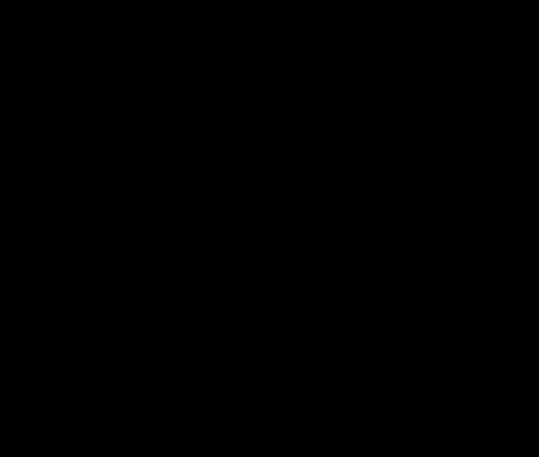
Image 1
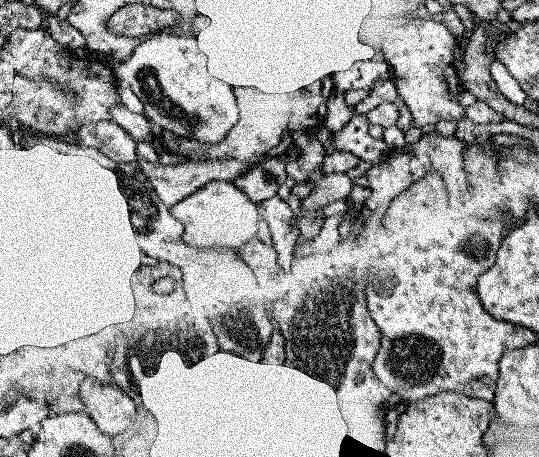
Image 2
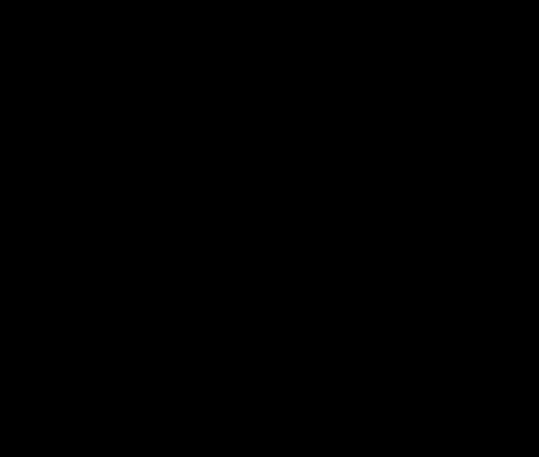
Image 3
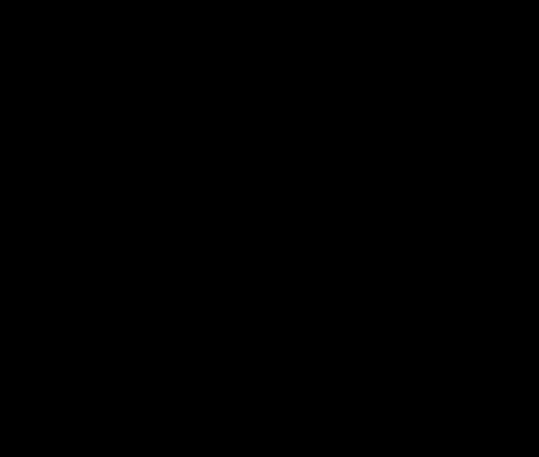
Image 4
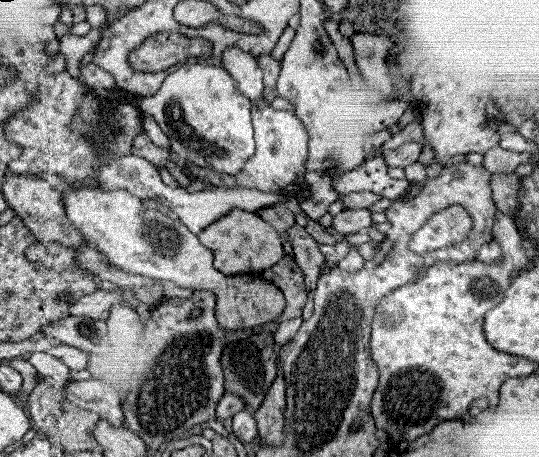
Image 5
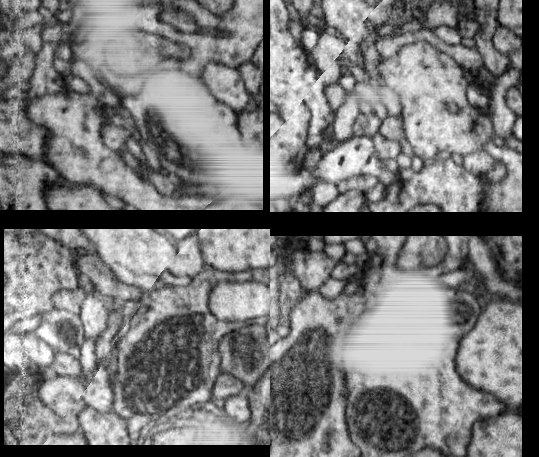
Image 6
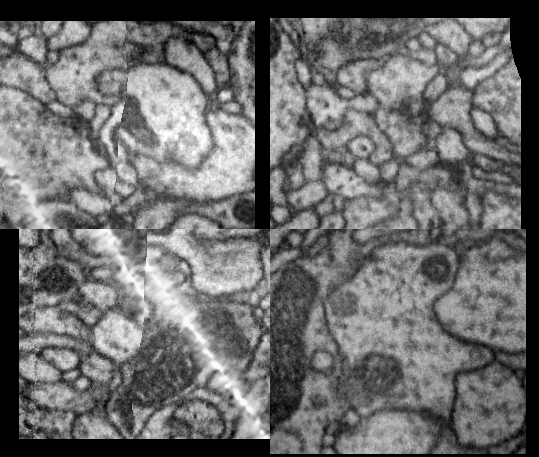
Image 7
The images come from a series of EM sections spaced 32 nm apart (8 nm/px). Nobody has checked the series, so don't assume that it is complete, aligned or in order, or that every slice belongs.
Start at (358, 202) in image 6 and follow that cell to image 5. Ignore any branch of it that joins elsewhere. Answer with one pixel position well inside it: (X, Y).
(353, 221)

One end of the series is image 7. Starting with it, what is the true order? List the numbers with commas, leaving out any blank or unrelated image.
7, 2, 5, 6

